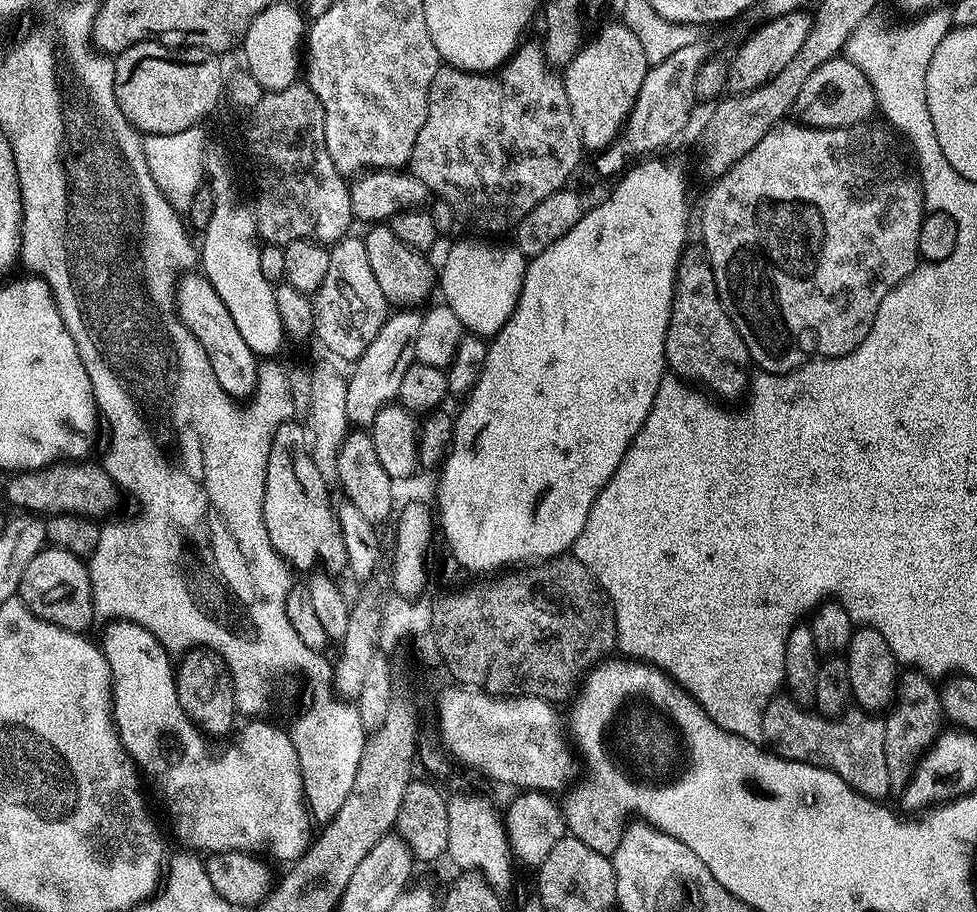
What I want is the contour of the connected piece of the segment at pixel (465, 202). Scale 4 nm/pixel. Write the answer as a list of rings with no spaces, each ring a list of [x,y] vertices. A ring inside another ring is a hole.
[[[521,43],[516,51],[512,53],[511,60],[499,69],[498,74],[481,74],[479,72],[464,72],[461,68],[451,66],[441,67],[440,71],[434,74],[434,82],[430,82],[428,91],[428,113],[426,122],[422,122],[422,130],[418,130],[418,142],[414,142],[414,150],[410,154],[406,168],[411,172],[418,182],[422,182],[425,189],[433,197],[445,200],[453,208],[455,215],[462,221],[469,220],[476,228],[481,228],[481,233],[496,234],[492,232],[504,232],[515,229],[517,224],[542,202],[542,198],[550,198],[550,194],[561,191],[564,184],[576,172],[580,164],[580,131],[574,122],[574,114],[570,110],[570,98],[566,98],[563,79],[555,71],[550,70],[549,65],[544,61],[544,50],[539,43]]]

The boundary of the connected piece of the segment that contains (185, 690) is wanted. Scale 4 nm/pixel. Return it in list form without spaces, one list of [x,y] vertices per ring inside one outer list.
[[[192,649],[185,653],[181,660],[181,664],[177,665],[175,677],[176,693],[178,694],[178,702],[182,706],[182,710],[205,737],[226,735],[232,728],[232,719],[237,719],[238,716],[231,676],[228,674],[227,667],[215,653],[205,649]]]

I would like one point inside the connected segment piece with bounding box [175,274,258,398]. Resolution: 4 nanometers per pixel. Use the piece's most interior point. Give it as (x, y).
(199, 307)

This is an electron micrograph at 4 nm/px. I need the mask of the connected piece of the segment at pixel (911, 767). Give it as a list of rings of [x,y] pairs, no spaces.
[[[901,671],[898,676],[895,701],[884,720],[884,749],[886,750],[886,771],[890,774],[890,789],[903,790],[907,787],[920,760],[941,736],[940,724],[944,723],[939,687],[923,672]]]

